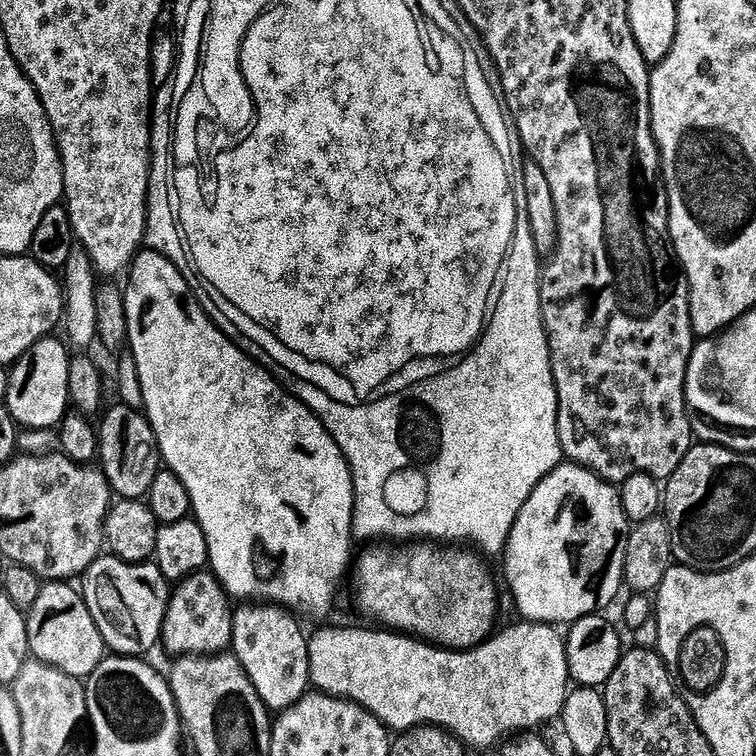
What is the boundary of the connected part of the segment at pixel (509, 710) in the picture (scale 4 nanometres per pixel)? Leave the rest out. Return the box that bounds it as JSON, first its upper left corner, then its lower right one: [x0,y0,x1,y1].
[306,623,570,749]

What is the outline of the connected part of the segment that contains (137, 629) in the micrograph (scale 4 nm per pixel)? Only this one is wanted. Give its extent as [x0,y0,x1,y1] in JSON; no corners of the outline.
[82,558,173,658]

